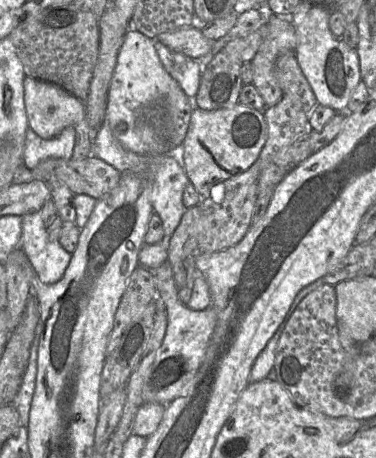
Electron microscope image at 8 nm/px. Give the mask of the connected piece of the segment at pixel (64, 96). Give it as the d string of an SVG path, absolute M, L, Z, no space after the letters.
M26 76L23 81L23 88L28 126L39 137L51 139L60 134L66 127L75 126L85 119L84 102L67 93L61 87Z

